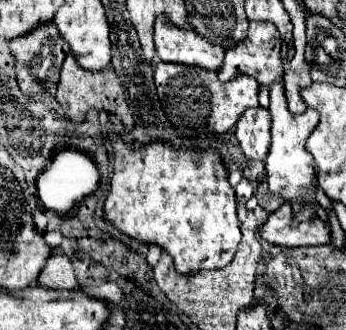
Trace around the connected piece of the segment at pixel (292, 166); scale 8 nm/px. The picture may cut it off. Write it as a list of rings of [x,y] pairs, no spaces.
[[[283,81],[271,83],[269,89],[271,89],[269,113],[273,117],[271,149],[269,149],[269,155],[265,159],[269,191],[275,193],[275,195],[281,195],[287,201],[291,201],[293,211],[295,211],[295,219],[299,219],[299,221],[305,219],[307,221],[307,219],[315,217],[315,209],[313,209],[315,195],[313,195],[313,157],[305,149],[305,139],[317,127],[319,113],[315,109],[307,109],[305,113],[299,113],[299,115],[291,113],[289,107],[287,107],[287,97],[285,97]]]

